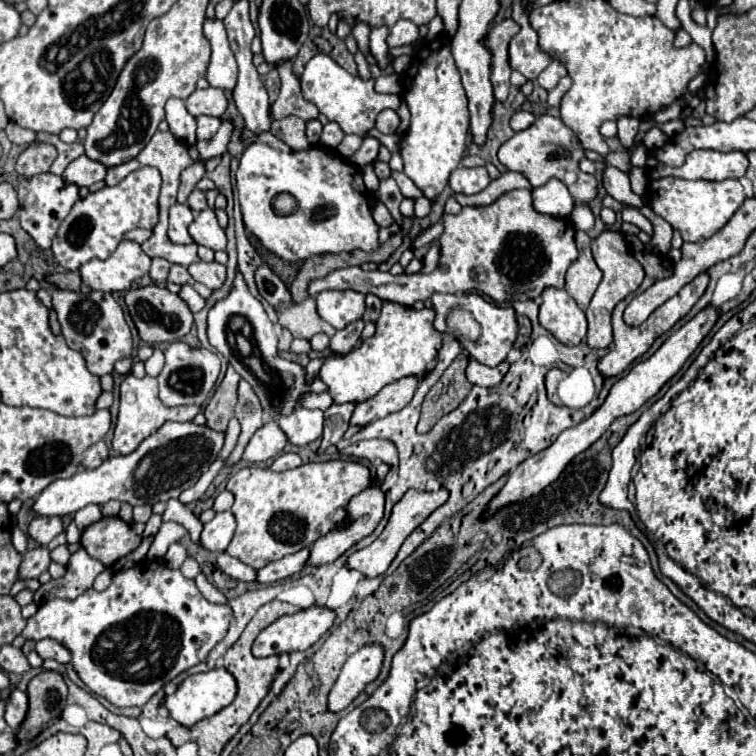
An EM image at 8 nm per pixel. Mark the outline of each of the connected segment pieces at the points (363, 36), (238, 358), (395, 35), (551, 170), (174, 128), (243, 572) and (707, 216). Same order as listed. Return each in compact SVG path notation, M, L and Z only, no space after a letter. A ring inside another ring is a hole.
M357 22L355 26L353 26L353 36L355 36L355 40L357 40L357 44L359 44L359 50L365 54L365 58L369 60L369 64L376 63L375 58L371 56L371 52L369 52L369 32L371 32L371 28L367 26L367 24L361 24L361 22Z
M239 272L233 282L231 294L209 310L207 324L209 324L207 328L209 344L229 360L229 364L243 380L251 384L267 418L277 420L281 416L289 416L289 412L293 412L299 406L303 394L311 394L311 392L321 394L327 390L325 384L321 384L319 374L311 382L307 382L305 368L301 364L291 364L289 360L279 358L275 346L277 334L273 322L267 318L263 304L251 296Z
M399 20L391 28L391 32L387 36L387 44L389 46L407 46L407 44L413 44L417 38L419 38L417 24L413 24L411 20Z
M549 114L539 116L533 126L517 132L511 140L507 140L499 148L499 162L507 170L525 174L525 178L531 182L533 188L545 184L549 178L555 176L569 188L571 196L577 202L589 202L589 200L593 200L593 176L583 174L579 170L581 158L583 158L583 148L581 148L581 142L577 140L575 132L569 126L565 126L559 118L549 116ZM567 174L577 174L577 180L565 180Z
M179 98L167 100L165 114L167 114L169 130L173 132L173 136L177 140L181 140L181 144L193 146L197 142L197 138L195 138L195 118L187 112L185 102L179 100Z
M221 552L217 556L217 564L227 576L231 576L235 580L243 580L243 582L255 582L257 580L257 570L255 568L249 568L247 564L229 556L227 552Z
M661 178L647 186L645 198L655 214L665 218L675 230L679 230L685 242L703 242L721 230L733 212L745 200L743 186L739 180L681 180L681 178Z

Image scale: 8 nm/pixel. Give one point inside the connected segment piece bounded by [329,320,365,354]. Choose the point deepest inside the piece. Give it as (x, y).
(343, 342)

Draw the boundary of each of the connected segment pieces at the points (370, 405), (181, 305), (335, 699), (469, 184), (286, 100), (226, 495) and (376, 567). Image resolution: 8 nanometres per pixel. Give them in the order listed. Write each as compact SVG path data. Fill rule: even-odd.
M405 376L405 380L397 380L393 384L387 384L377 396L355 406L355 412L351 416L351 424L367 426L373 420L379 420L391 412L401 410L413 398L413 392L417 390L417 386L419 386L417 376Z
M149 284L143 288L133 288L127 290L125 294L125 304L129 308L129 314L137 326L139 338L147 344L155 344L155 342L171 342L171 340L179 340L185 334L189 334L191 324L193 324L193 314L189 310L189 306L173 292L169 292L165 286L159 284Z
M377 644L363 646L353 656L349 656L329 692L329 712L341 712L347 708L365 690L365 686L377 678L381 664L383 648Z
M459 166L449 178L451 190L459 192L459 194L477 194L483 188L487 188L489 182L491 182L491 178L483 166L479 166L479 168Z
M285 60L285 64L277 66L281 76L281 90L277 100L271 104L271 118L279 120L285 116L299 116L303 120L313 120L319 116L319 110L315 104L307 102L301 94L299 80L291 72L291 62Z
M223 490L217 498L215 498L215 504L213 504L213 510L215 512L225 512L225 510L231 510L233 506L233 494L229 490Z
M441 488L441 490L437 490L437 492L407 490L405 496L393 506L391 518L389 518L385 530L379 534L379 538L377 538L373 544L369 544L367 548L353 552L353 554L349 556L349 560L347 560L347 566L353 568L353 570L359 570L361 574L365 574L365 576L369 576L369 578L381 576L381 574L389 568L389 564L393 562L393 558L397 556L397 552L399 552L401 544L405 542L405 538L407 538L433 510L437 510L439 506L443 506L447 500L449 500L449 492L447 492L445 488Z

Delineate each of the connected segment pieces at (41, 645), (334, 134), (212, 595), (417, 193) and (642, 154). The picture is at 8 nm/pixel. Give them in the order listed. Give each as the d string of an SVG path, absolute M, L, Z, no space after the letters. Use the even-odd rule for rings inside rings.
M49 638L39 640L35 650L37 650L37 654L39 654L41 658L53 658L53 660L57 660L57 662L61 662L61 664L69 664L69 660L71 660L69 648L65 648L65 646L63 646L61 642L57 642L57 640L49 640Z
M327 122L325 126L323 126L323 132L321 132L321 144L323 146L329 146L329 148L337 148L339 146L339 142L343 140L343 130L337 126L337 124L333 124L333 122Z
M199 574L199 576L195 578L195 582L197 582L199 592L201 592L209 602L213 602L213 604L225 604L225 602L227 602L227 598L225 598L213 584L209 584L203 574Z
M393 172L391 176L395 178L395 182L397 182L403 196L407 196L407 198L421 198L423 196L423 192L403 172Z
M637 142L637 148L631 152L631 164L633 166L645 166L647 160L647 146L643 142Z

